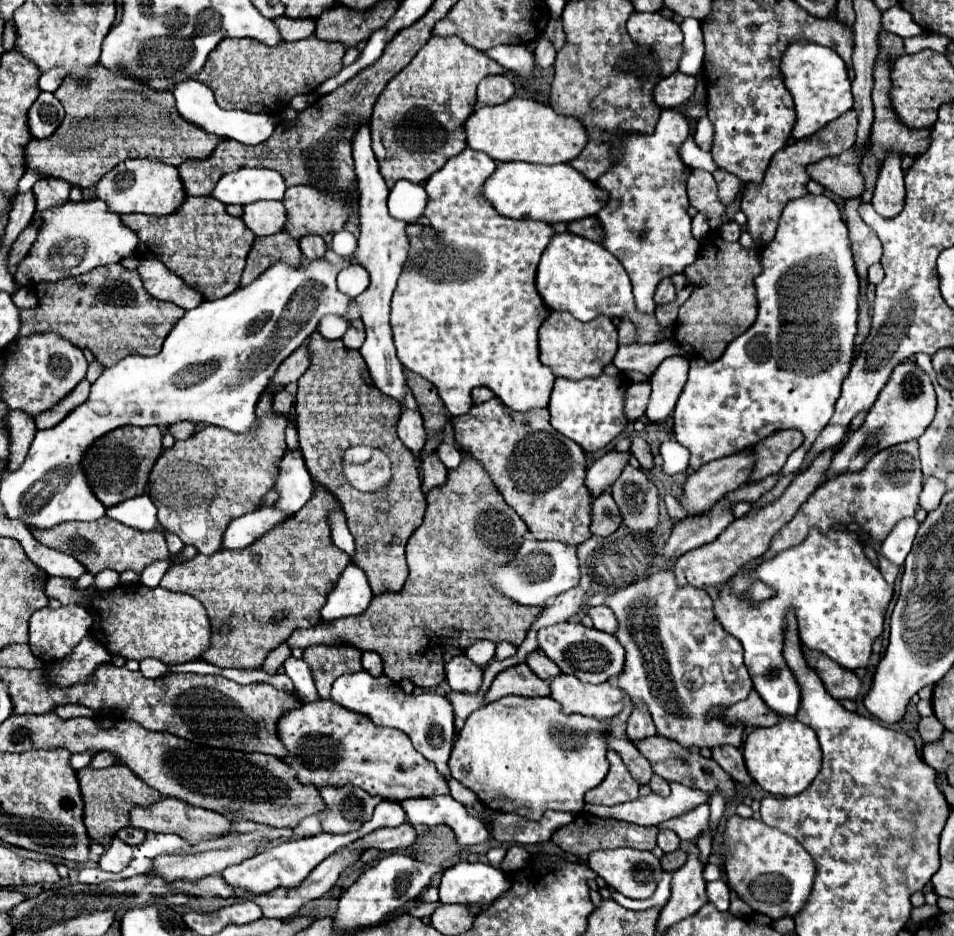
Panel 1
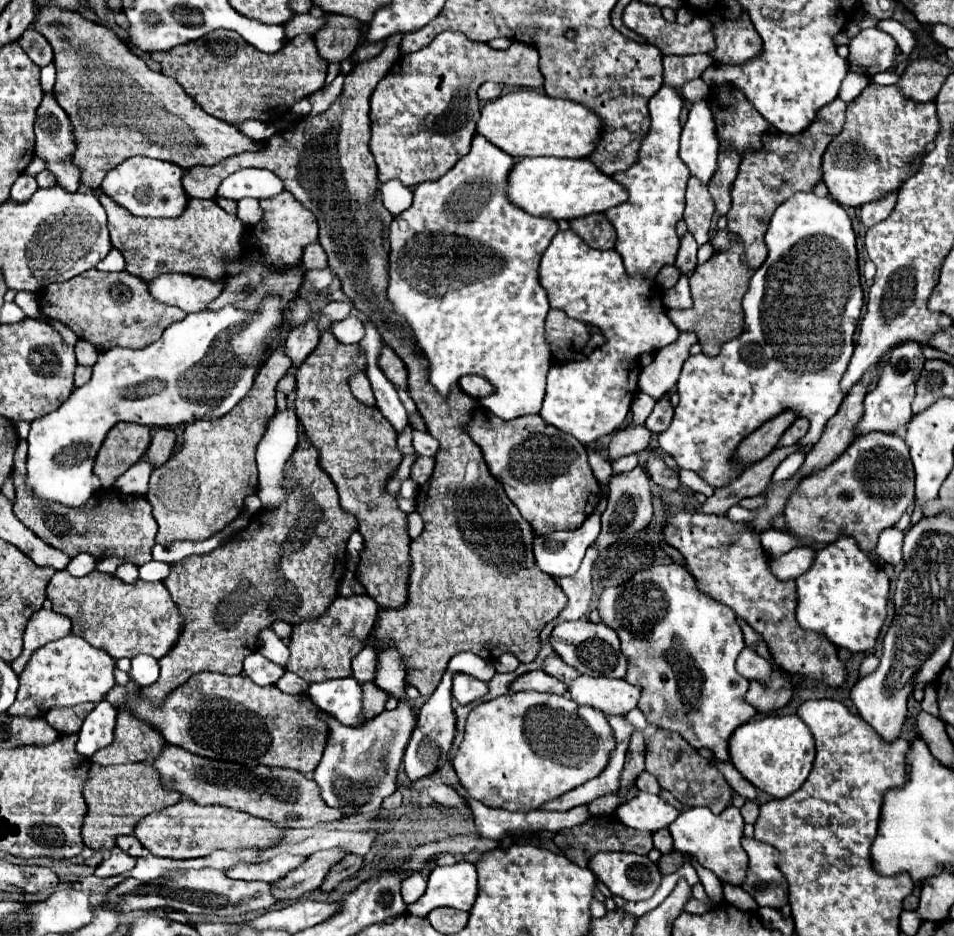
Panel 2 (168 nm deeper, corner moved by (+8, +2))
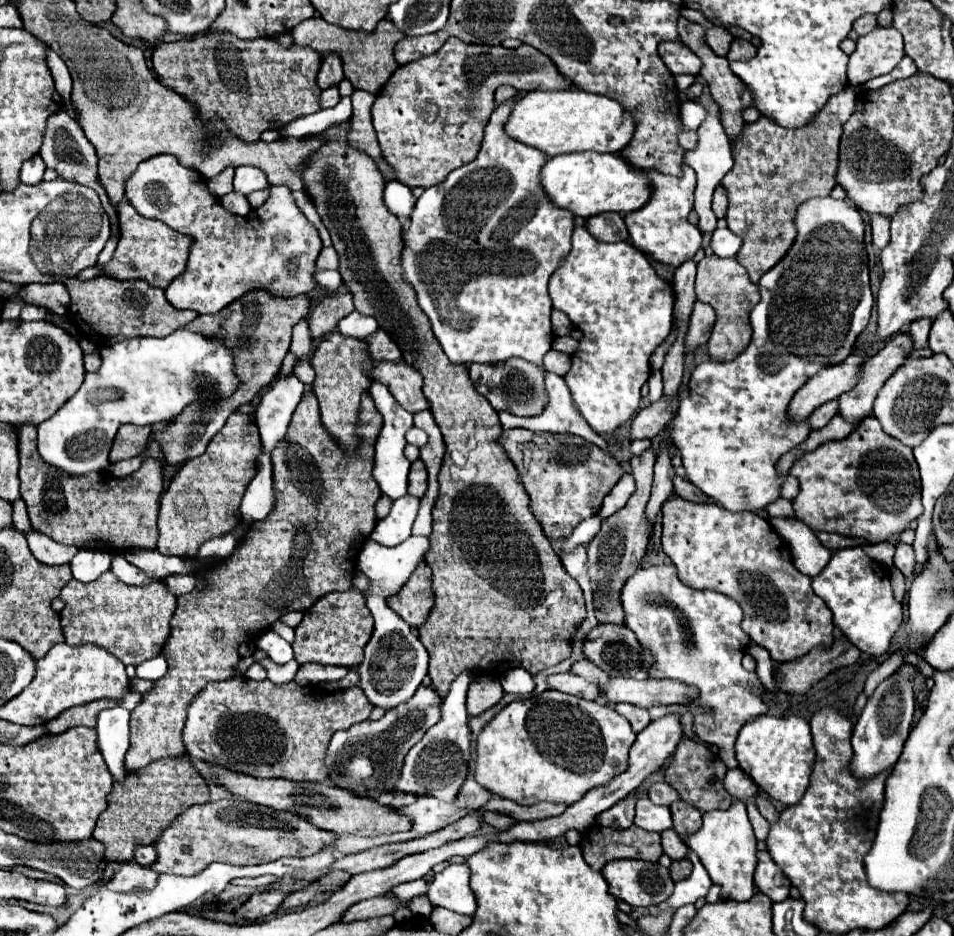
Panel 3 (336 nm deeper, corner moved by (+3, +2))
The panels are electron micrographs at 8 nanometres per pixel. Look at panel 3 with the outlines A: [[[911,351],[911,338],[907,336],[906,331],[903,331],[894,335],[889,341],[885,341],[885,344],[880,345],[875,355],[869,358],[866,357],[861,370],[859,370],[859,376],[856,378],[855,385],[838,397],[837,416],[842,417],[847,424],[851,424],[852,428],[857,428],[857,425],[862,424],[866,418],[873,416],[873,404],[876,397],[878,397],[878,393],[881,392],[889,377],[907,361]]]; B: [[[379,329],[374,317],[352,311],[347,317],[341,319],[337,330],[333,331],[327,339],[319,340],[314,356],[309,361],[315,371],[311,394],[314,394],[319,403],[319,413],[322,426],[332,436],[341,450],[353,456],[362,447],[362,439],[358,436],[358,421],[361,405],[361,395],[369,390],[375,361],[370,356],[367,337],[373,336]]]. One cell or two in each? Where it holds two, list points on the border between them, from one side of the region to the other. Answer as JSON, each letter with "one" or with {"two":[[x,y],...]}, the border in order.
{"A":"one","B":{"two":[[336,331],[344,336],[352,336],[364,340]]}}

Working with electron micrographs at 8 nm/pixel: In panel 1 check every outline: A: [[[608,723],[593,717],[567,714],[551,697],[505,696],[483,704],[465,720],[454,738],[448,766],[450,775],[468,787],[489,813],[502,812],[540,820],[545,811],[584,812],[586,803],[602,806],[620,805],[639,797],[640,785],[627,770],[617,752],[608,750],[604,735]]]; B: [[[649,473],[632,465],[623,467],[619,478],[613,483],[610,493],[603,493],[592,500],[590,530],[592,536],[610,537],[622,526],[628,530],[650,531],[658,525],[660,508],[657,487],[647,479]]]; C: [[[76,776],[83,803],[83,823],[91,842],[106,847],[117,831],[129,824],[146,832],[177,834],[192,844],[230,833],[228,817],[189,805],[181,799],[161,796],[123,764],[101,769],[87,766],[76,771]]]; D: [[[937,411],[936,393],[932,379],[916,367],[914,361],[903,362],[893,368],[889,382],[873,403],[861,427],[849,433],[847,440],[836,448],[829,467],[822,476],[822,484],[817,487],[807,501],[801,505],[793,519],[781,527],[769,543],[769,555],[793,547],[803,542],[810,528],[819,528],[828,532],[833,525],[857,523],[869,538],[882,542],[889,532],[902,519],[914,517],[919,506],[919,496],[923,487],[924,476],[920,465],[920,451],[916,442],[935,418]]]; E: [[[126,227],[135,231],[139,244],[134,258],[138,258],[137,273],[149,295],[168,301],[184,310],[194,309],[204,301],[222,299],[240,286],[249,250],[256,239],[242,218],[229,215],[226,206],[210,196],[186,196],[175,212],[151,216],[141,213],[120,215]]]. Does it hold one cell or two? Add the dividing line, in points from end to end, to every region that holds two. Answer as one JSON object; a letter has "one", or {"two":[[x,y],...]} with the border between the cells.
{"A":{"two":[[608,750],[605,754],[608,770],[603,780],[584,795],[583,799],[586,802]]},"B":{"two":[[610,493],[620,511],[622,525]]},"C":{"two":[[161,798],[151,804],[134,806],[128,814],[128,821],[130,823]]},"D":{"two":[[915,440],[906,440],[888,446],[877,452],[861,470],[845,472],[822,482]]},"E":{"two":[[138,260],[146,257],[158,257],[188,286],[194,288],[204,300]]}}

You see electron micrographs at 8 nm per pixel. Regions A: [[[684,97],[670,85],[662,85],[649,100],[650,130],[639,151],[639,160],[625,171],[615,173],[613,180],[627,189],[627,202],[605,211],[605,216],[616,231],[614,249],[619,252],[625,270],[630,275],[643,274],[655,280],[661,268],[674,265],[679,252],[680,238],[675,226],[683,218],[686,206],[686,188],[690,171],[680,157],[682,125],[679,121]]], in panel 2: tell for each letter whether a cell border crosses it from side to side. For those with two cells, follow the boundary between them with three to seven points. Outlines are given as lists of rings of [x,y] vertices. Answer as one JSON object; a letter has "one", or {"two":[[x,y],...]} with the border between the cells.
{"A":"one"}

